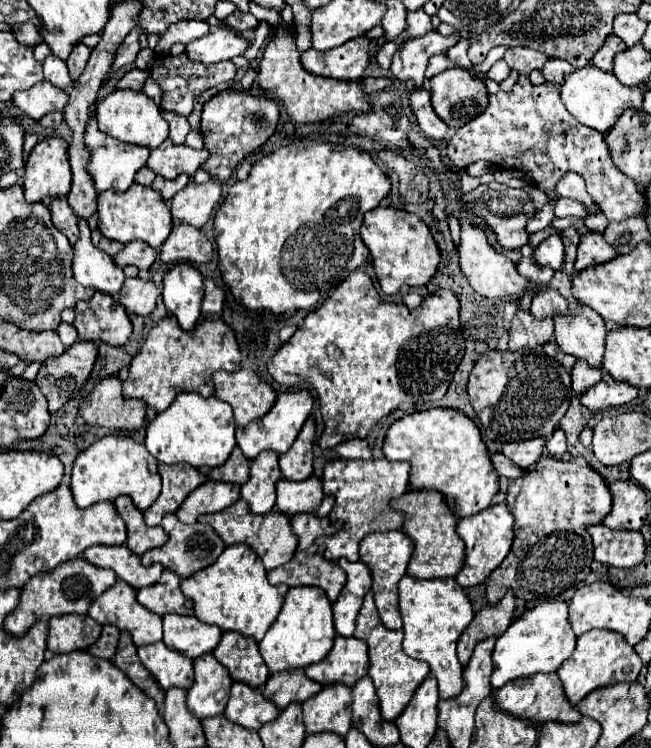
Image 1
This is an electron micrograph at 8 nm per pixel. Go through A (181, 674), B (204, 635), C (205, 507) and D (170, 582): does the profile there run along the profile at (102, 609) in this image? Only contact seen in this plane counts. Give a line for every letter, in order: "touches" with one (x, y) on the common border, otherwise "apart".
A: touches (149, 643)
B: touches (162, 628)
C: apart
D: touches (145, 606)

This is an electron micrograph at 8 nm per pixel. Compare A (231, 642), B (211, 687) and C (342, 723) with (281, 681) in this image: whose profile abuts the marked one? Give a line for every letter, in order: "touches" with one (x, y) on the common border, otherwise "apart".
A: touches (265, 680)
B: apart
C: touches (312, 695)

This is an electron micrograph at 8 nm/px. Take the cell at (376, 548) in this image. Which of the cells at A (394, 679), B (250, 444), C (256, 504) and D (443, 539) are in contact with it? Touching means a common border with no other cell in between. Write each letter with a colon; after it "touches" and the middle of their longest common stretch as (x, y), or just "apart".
A: touches (379, 616)
B: apart
C: apart
D: touches (413, 547)

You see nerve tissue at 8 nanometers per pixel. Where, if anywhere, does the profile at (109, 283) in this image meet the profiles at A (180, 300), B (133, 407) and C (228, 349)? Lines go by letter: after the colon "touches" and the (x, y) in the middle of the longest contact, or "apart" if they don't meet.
A: apart
B: apart
C: apart

